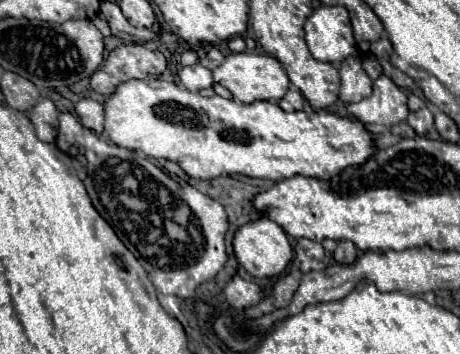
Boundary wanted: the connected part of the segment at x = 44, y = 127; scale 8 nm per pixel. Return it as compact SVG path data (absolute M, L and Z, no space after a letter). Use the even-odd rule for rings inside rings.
M41 100L37 106L33 106L33 110L29 112L29 120L33 122L35 134L39 140L55 142L57 126L59 126L57 116L59 116L59 110L51 100Z

